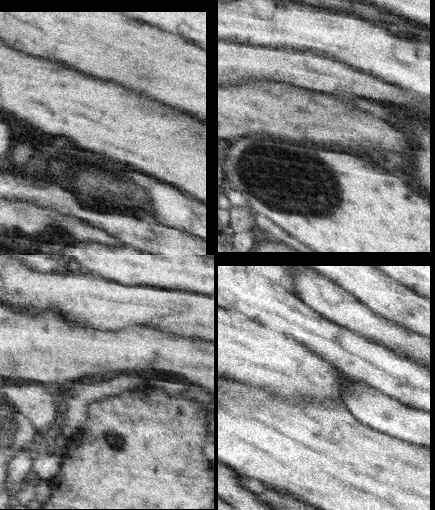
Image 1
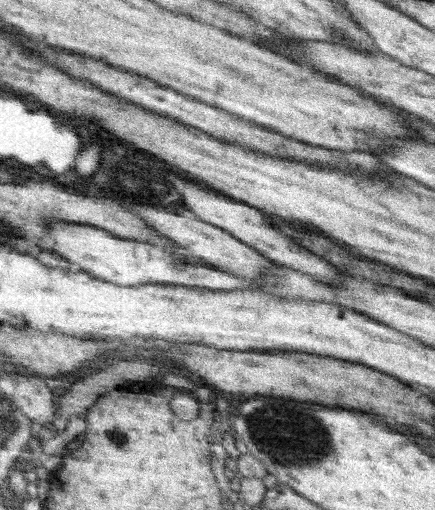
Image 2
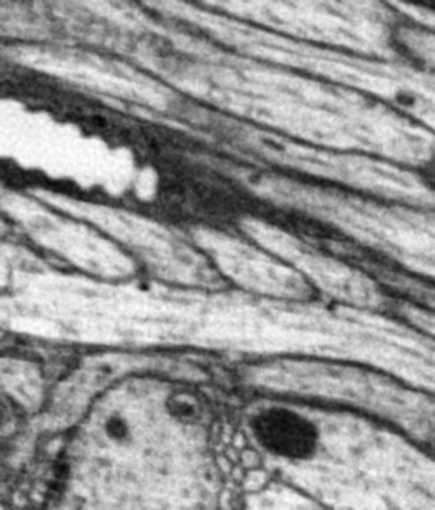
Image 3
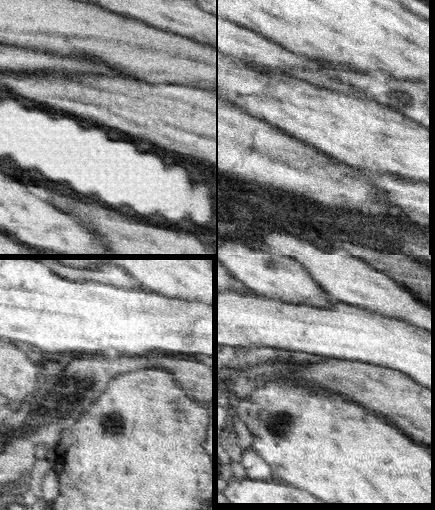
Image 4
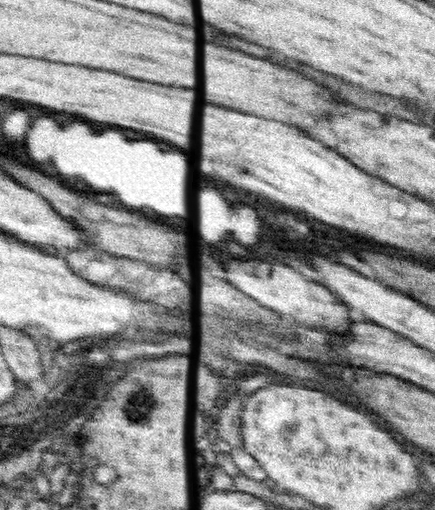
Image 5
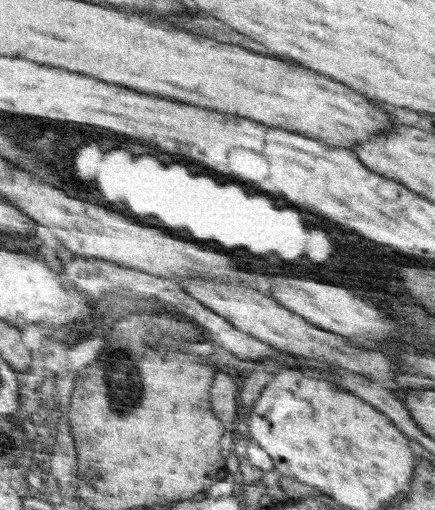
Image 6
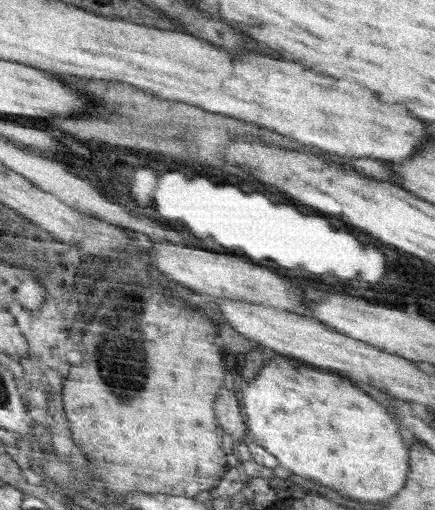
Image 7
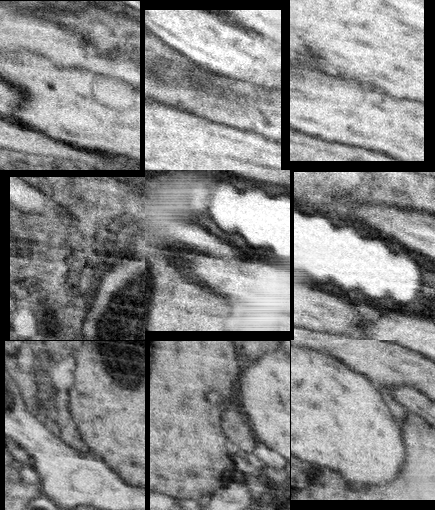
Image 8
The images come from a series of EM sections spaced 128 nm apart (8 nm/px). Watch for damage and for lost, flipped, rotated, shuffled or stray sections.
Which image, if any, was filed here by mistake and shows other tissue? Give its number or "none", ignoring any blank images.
none

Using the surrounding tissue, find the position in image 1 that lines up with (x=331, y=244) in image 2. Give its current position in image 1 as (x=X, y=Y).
(x=326, y=509)

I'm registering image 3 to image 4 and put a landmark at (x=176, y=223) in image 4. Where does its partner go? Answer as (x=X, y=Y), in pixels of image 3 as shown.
(x=178, y=224)

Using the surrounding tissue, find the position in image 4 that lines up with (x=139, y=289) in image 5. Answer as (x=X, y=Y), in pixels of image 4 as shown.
(x=118, y=294)

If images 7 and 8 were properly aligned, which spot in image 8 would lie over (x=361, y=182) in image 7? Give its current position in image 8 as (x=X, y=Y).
(x=365, y=184)

